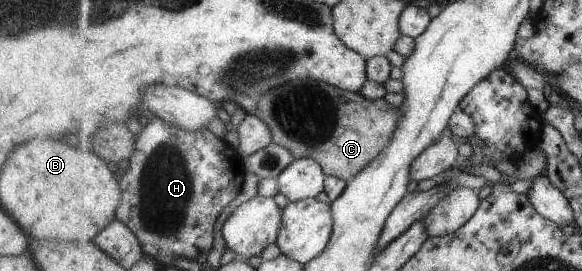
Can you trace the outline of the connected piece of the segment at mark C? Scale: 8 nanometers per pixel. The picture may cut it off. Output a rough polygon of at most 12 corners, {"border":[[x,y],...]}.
{"border":[[327,82],[264,93],[255,115],[296,160],[353,180],[404,116]]}

